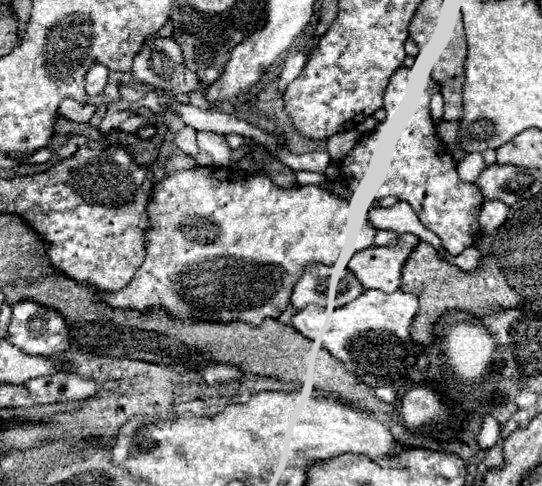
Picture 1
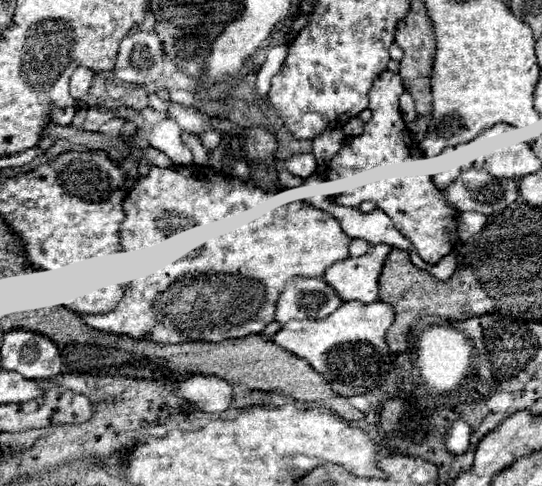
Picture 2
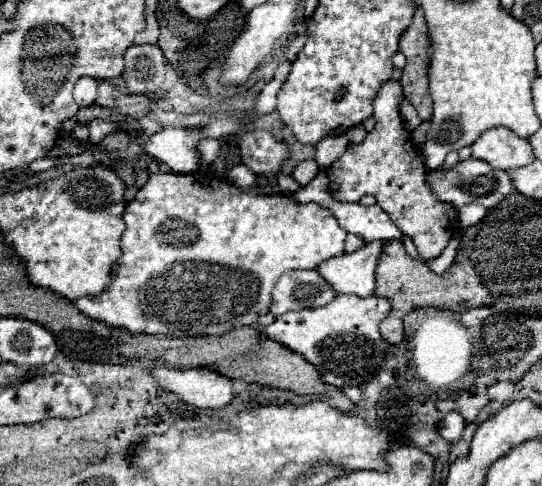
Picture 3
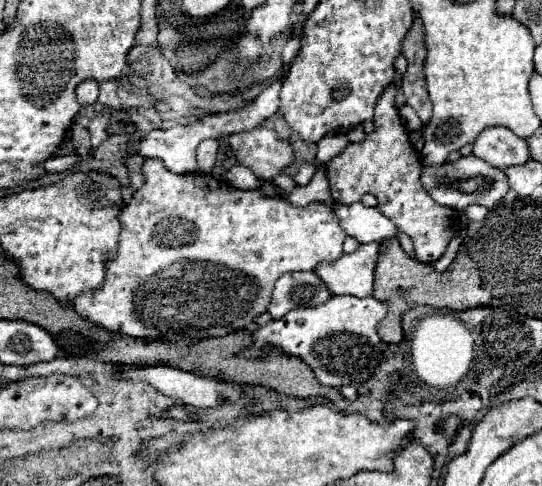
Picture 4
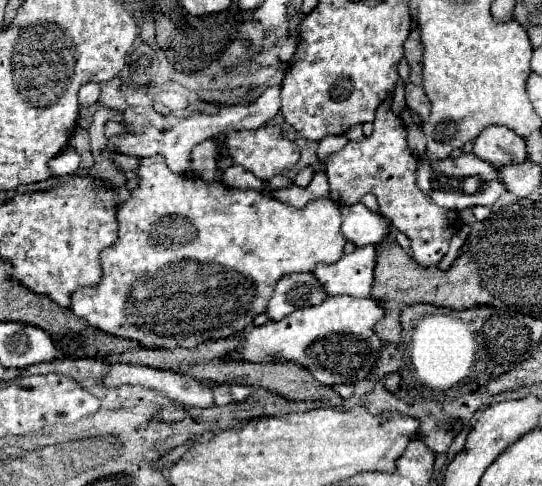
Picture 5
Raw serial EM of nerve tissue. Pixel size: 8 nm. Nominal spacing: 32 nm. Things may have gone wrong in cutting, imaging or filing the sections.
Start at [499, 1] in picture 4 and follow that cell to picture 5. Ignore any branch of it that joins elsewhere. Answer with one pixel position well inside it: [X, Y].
[502, 9]

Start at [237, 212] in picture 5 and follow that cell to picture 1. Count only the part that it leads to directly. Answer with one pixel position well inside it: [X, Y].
[222, 247]

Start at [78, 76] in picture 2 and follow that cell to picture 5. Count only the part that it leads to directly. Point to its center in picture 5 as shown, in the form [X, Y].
[89, 95]

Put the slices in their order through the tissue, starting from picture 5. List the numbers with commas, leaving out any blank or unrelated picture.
5, 4, 3, 2, 1

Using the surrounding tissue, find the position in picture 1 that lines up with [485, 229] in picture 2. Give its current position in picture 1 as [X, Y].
[509, 220]

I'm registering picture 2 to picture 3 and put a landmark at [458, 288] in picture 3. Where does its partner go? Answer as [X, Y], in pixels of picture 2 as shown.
[460, 294]

